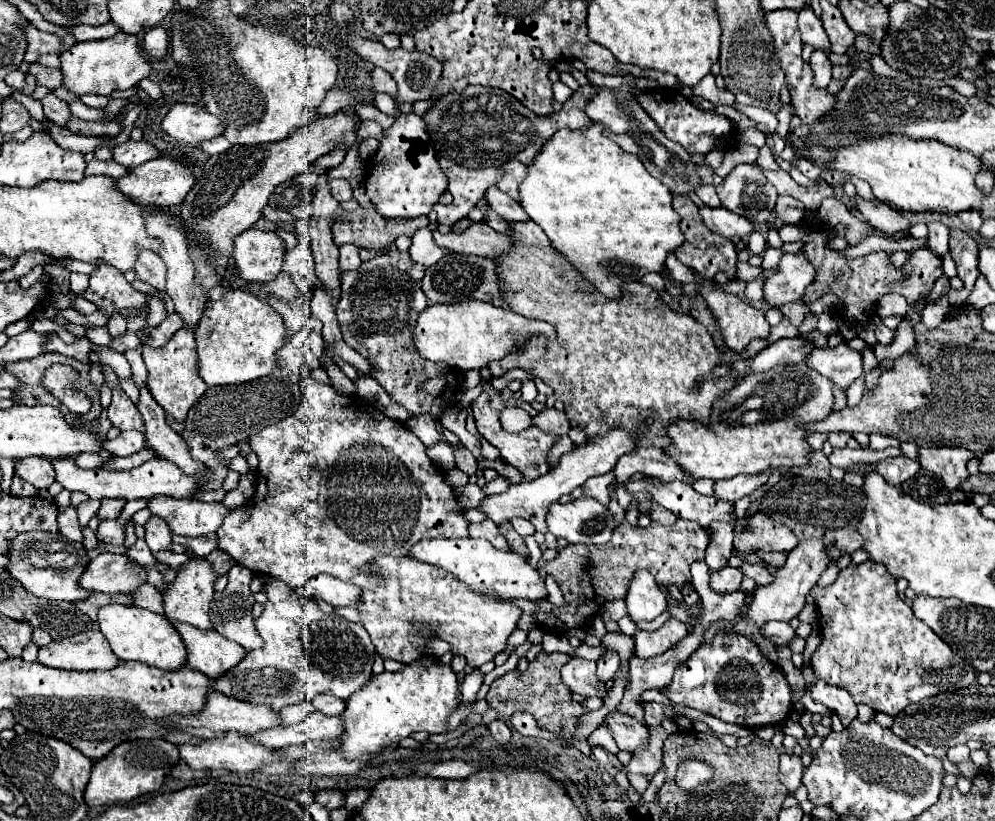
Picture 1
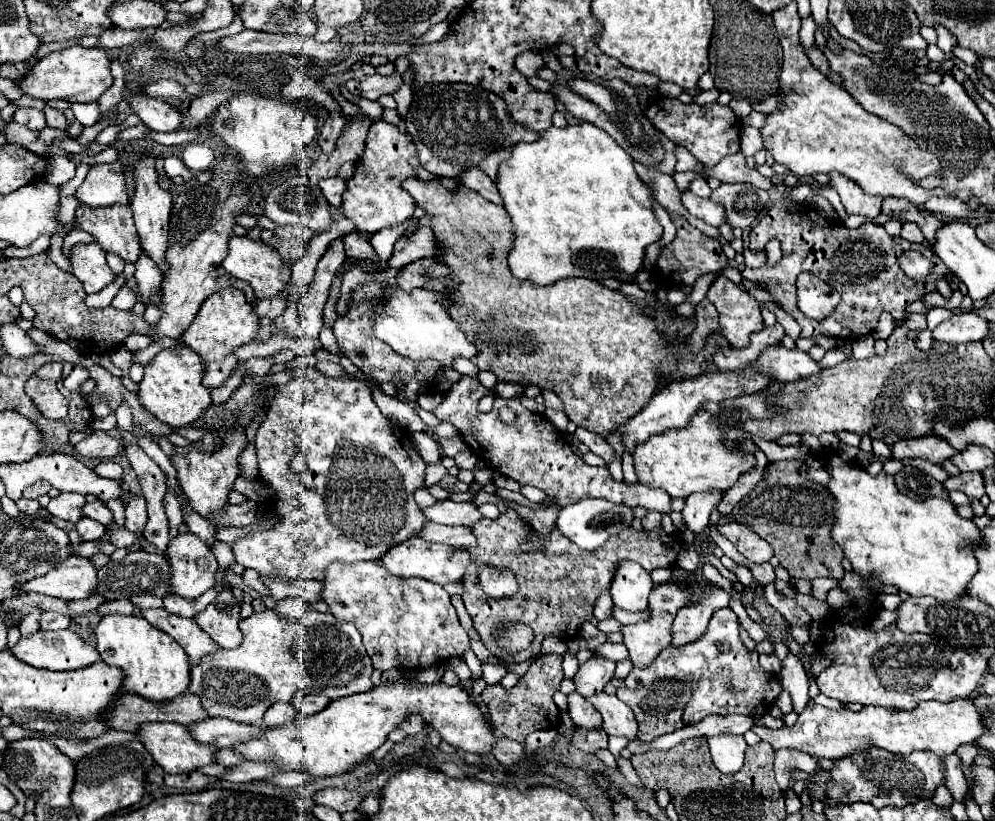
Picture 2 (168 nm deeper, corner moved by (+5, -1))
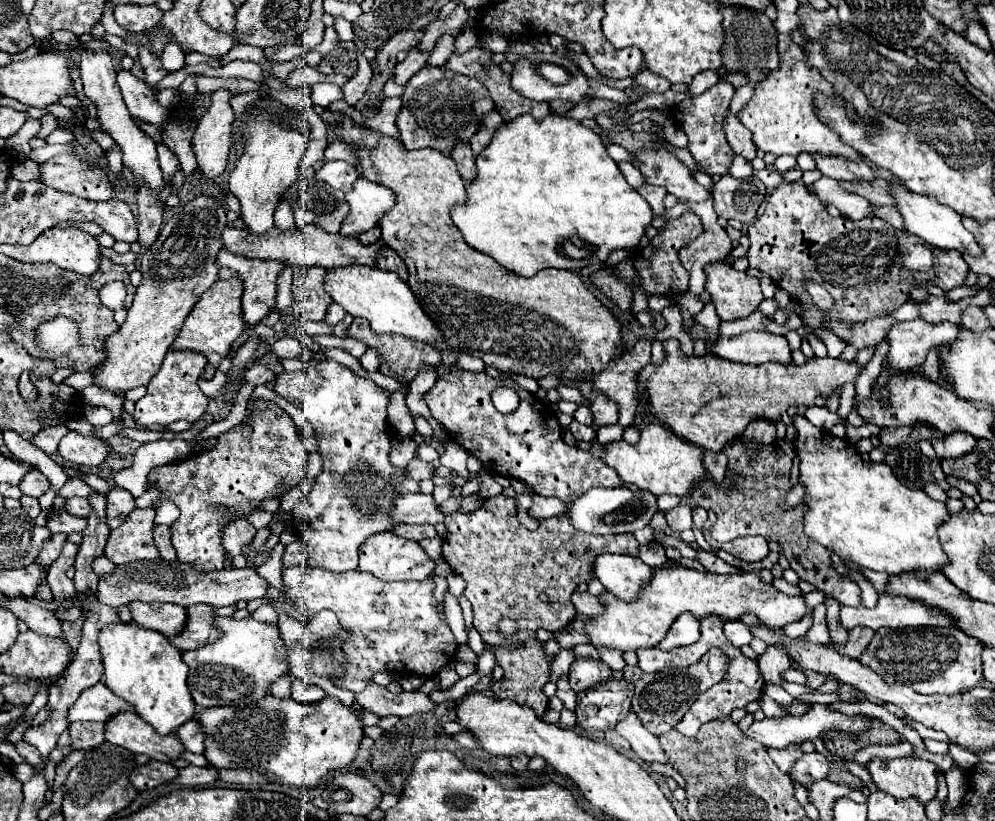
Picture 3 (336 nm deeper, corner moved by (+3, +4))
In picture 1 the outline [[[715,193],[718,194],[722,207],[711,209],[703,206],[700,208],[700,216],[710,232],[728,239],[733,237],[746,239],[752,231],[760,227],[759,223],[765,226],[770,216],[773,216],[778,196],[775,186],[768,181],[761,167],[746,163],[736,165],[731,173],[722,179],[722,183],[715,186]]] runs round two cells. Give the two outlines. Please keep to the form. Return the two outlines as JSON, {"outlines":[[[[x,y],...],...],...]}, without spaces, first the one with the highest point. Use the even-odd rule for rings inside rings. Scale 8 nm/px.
{"outlines":[[[[757,164],[736,165],[731,173],[715,186],[722,207],[746,217],[758,228],[765,226],[773,216],[777,203],[775,186],[768,181]]],[[[703,206],[700,208],[700,216],[706,228],[710,229],[710,232],[723,235],[728,239],[733,237],[746,239],[747,236],[751,235],[752,231],[757,229],[755,224],[746,217],[728,211],[725,207],[711,209],[708,206]]]]}

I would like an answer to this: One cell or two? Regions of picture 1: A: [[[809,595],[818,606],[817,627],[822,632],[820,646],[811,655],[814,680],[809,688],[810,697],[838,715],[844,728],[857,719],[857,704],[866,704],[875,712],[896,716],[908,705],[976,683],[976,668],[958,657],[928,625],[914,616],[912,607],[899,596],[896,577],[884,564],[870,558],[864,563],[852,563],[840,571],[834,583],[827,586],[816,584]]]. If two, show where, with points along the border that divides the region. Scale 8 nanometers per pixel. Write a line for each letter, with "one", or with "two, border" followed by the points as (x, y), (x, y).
A: two, border (814, 672), (829, 684), (843, 688), (857, 703)

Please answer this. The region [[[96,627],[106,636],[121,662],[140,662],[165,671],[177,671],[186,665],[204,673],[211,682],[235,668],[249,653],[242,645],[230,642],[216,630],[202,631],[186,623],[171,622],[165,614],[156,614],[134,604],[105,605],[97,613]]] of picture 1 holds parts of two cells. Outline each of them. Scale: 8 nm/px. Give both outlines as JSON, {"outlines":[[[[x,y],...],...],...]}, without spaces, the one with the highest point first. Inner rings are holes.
{"outlines":[[[[113,603],[99,609],[96,627],[106,636],[121,662],[140,662],[165,671],[177,671],[185,665],[187,653],[184,642],[165,614],[156,614],[134,604]]],[[[173,621],[186,649],[185,665],[204,673],[211,682],[235,668],[249,653],[239,643],[230,642],[216,630],[202,631],[192,625]]]]}

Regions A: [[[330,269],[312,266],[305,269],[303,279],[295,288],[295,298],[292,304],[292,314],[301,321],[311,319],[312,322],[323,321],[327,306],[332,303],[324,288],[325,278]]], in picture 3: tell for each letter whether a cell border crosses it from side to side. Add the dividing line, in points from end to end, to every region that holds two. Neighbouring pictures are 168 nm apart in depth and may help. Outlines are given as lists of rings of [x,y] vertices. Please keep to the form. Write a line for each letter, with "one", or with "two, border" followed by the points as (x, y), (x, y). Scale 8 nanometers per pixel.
A: one

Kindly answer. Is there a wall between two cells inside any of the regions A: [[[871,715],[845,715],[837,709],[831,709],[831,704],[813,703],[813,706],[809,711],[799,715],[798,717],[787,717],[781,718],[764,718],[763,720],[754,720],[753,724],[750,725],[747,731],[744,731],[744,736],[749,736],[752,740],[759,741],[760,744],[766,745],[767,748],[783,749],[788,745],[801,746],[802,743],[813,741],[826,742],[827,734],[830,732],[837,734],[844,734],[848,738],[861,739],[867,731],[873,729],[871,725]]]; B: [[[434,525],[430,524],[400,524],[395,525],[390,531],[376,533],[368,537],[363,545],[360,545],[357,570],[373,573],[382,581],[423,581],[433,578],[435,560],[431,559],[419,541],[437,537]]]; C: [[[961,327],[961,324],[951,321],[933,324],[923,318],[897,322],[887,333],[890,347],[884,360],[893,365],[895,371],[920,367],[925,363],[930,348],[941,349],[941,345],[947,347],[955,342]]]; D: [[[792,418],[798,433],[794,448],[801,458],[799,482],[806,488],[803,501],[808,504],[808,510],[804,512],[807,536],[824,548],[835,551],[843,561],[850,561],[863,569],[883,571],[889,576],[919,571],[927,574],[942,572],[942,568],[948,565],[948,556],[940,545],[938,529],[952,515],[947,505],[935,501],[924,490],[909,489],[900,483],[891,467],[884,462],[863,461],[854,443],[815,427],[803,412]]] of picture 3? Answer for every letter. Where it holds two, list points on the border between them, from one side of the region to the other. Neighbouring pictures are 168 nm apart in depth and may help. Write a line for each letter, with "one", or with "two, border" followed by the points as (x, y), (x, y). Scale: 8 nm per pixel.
A: one
B: two, border (391, 531), (398, 536), (403, 536), (417, 542)
C: one
D: one

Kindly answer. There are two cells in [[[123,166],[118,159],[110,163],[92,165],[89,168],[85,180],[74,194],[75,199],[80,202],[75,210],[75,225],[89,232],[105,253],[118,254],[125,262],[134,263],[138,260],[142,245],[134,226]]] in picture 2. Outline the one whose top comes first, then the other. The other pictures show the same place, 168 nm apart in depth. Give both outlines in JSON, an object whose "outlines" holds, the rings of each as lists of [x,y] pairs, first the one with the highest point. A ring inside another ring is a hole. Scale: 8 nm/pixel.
{"outlines":[[[[119,159],[92,165],[76,190],[75,199],[90,208],[130,203],[123,166]]],[[[130,203],[100,208],[79,205],[76,209],[75,225],[89,232],[105,253],[118,254],[125,262],[137,262],[142,245]]]]}

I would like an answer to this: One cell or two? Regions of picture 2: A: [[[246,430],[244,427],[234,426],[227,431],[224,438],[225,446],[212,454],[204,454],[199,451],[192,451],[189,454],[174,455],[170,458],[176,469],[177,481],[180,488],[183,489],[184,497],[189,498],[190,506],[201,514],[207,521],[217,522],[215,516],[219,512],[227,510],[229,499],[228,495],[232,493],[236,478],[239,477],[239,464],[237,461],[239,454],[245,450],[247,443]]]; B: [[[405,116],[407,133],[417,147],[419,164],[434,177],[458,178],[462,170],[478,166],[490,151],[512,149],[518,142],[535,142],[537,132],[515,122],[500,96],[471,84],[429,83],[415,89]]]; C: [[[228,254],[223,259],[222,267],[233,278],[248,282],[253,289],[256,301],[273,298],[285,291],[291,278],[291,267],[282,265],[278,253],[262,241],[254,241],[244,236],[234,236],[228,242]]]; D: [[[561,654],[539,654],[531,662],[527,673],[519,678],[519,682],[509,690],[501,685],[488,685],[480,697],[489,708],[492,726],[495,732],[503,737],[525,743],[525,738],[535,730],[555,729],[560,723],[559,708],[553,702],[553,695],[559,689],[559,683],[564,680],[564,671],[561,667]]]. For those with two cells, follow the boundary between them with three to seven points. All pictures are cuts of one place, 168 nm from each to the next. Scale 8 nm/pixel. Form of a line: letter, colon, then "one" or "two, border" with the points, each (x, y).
A: one
B: one
C: one
D: one

